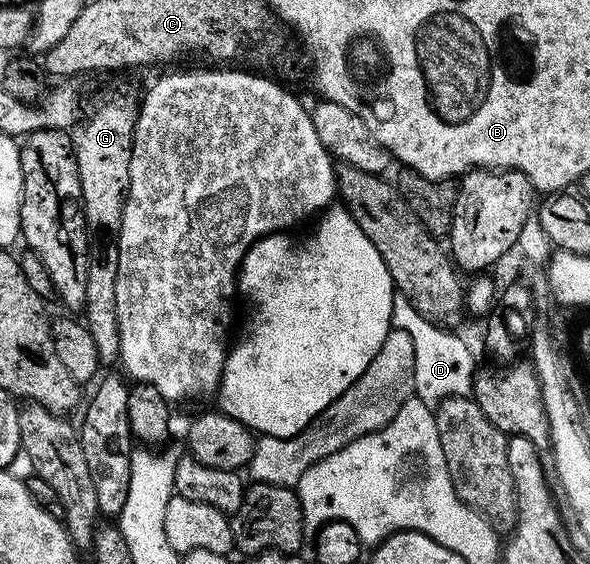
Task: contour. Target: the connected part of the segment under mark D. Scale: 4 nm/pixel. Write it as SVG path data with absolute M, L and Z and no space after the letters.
M400 294L394 297L392 324L393 327L400 330L408 330L408 338L412 338L414 361L416 362L416 370L414 371L414 396L417 400L424 402L433 410L438 407L440 402L444 402L448 398L452 398L453 396L470 396L473 393L474 377L476 375L474 356L470 353L469 346L460 337L453 336L453 331L431 324L428 318L421 316Z

